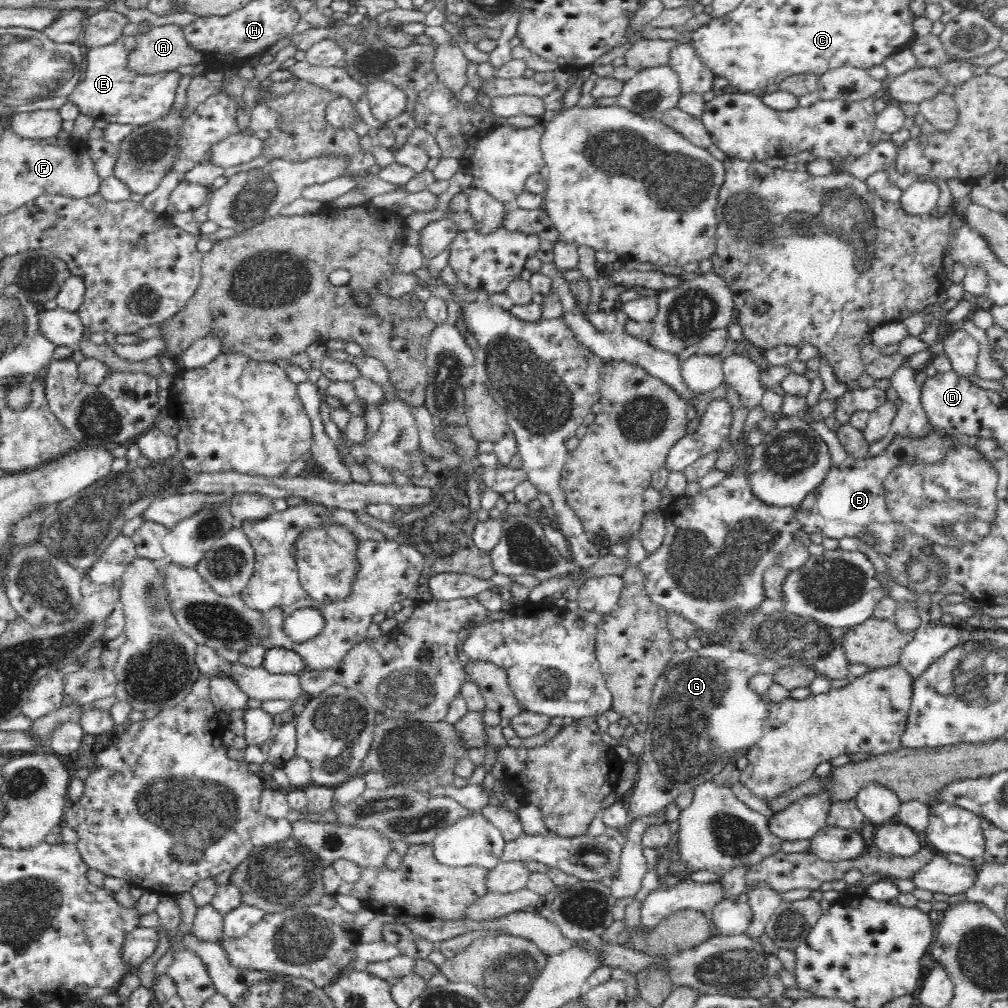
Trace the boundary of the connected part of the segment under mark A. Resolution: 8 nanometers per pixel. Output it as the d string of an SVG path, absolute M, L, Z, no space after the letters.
M178 25L155 26L136 37L137 44L129 52L126 67L138 75L178 71L181 66L196 66L205 62L204 53L192 48L192 45L188 43L184 29Z

